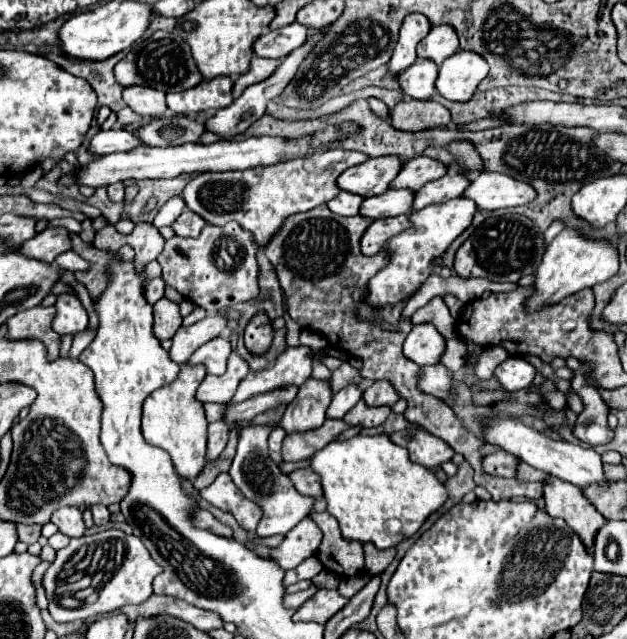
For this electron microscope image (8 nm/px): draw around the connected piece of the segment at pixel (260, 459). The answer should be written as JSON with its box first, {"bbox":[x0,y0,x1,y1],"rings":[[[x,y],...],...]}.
{"bbox":[229,423,315,537],"rings":[[[253,423],[239,425],[239,445],[237,445],[233,465],[229,469],[229,475],[231,475],[233,483],[239,487],[239,491],[263,507],[263,517],[257,527],[259,537],[289,533],[303,517],[309,515],[309,511],[313,509],[313,503],[315,503],[313,497],[303,497],[291,485],[291,479],[285,473],[281,473],[279,467],[271,461],[271,457],[267,453],[267,437],[269,437],[271,429],[275,429],[275,427],[277,427],[277,423],[275,425],[253,425]]]}

